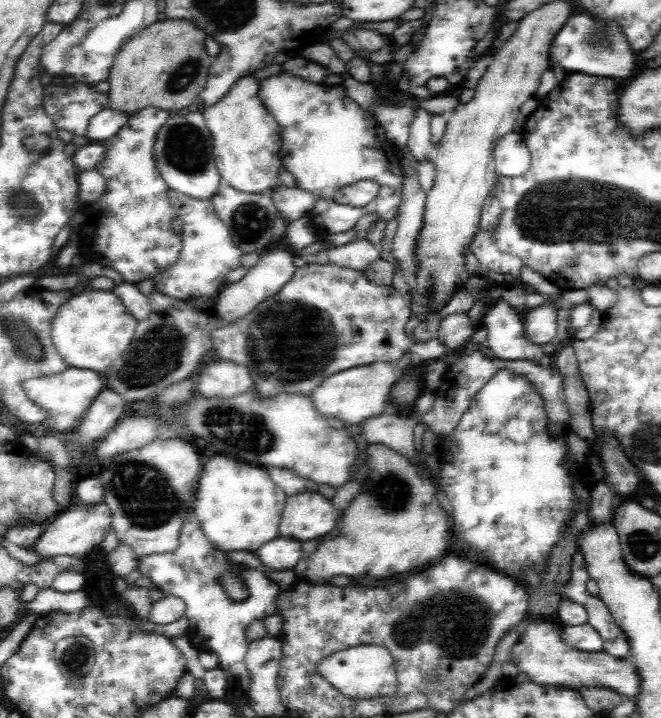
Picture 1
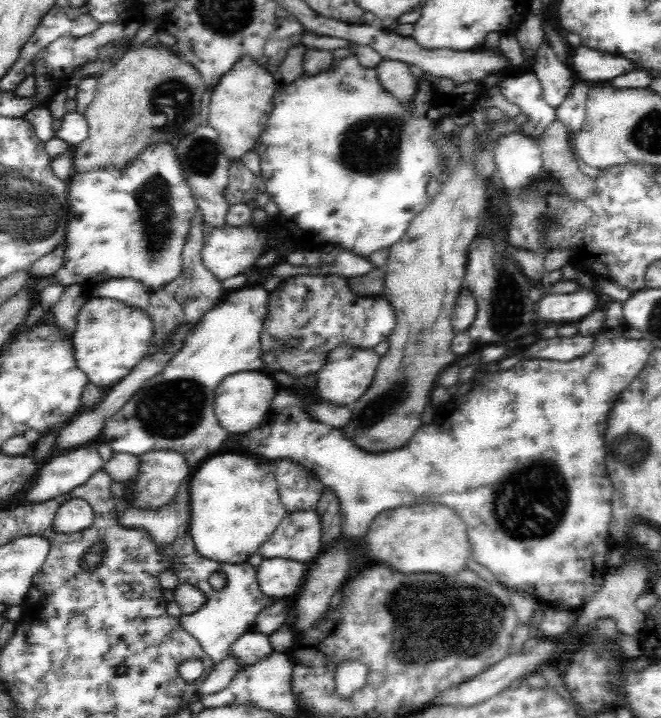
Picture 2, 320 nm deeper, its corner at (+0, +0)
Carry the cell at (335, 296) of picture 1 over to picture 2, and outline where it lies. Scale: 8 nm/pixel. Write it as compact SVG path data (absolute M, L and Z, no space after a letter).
M298 275L290 279L285 279L279 282L279 285L269 293L268 300L268 312L261 330L261 360L266 364L266 370L268 374L275 373L276 371L286 372L286 374L293 378L306 379L309 372L314 374L318 372L320 368L327 362L327 357L330 356L330 352L335 346L340 344L352 344L353 348L360 349L372 349L376 344L382 341L386 341L392 329L395 327L395 311L392 308L391 303L388 302L384 296L357 296L348 286L346 278L342 278L340 275Z

